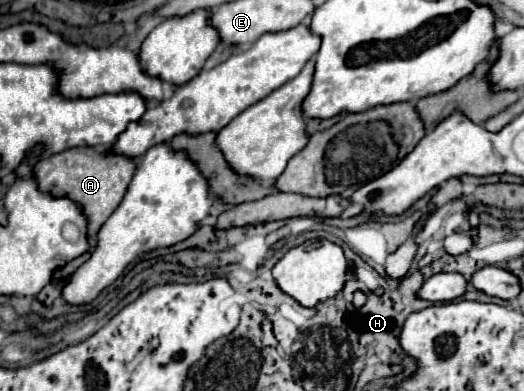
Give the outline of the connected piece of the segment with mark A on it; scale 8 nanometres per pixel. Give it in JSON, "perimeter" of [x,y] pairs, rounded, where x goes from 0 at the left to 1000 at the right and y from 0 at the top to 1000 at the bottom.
{"perimeter":[[[139,376],[124,381],[116,391],[94,396],[86,407],[74,407],[63,422],[63,453],[71,458],[71,483],[82,494],[94,494],[101,504],[132,504],[139,519],[147,519],[158,535],[158,550],[166,555],[166,611],[177,632],[181,601],[189,581],[200,570],[200,560],[223,535],[231,519],[242,473],[250,468],[258,442],[258,412],[235,396],[197,396],[193,386],[177,376]]]}

